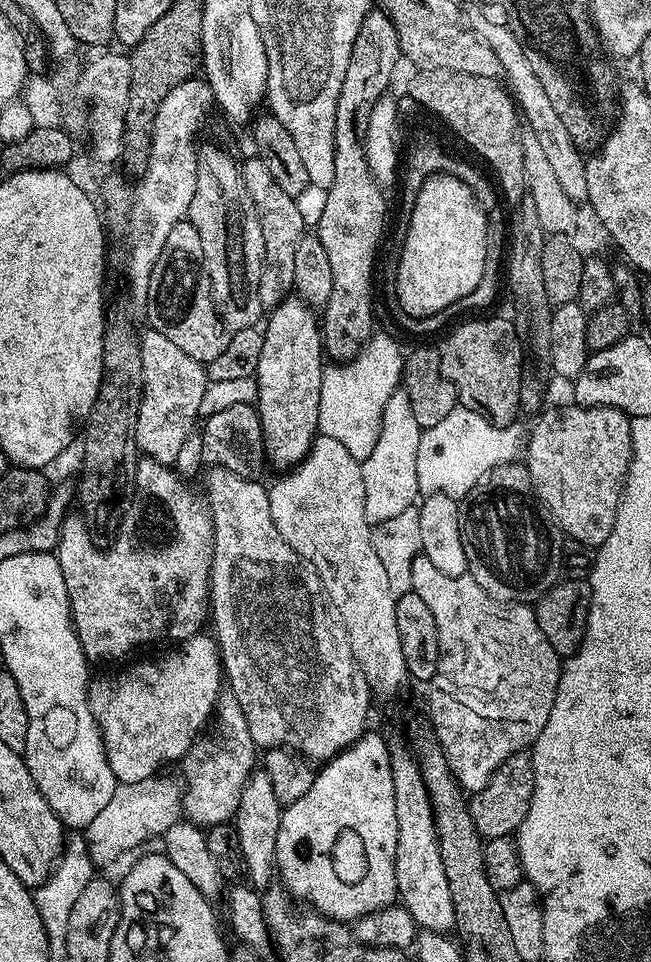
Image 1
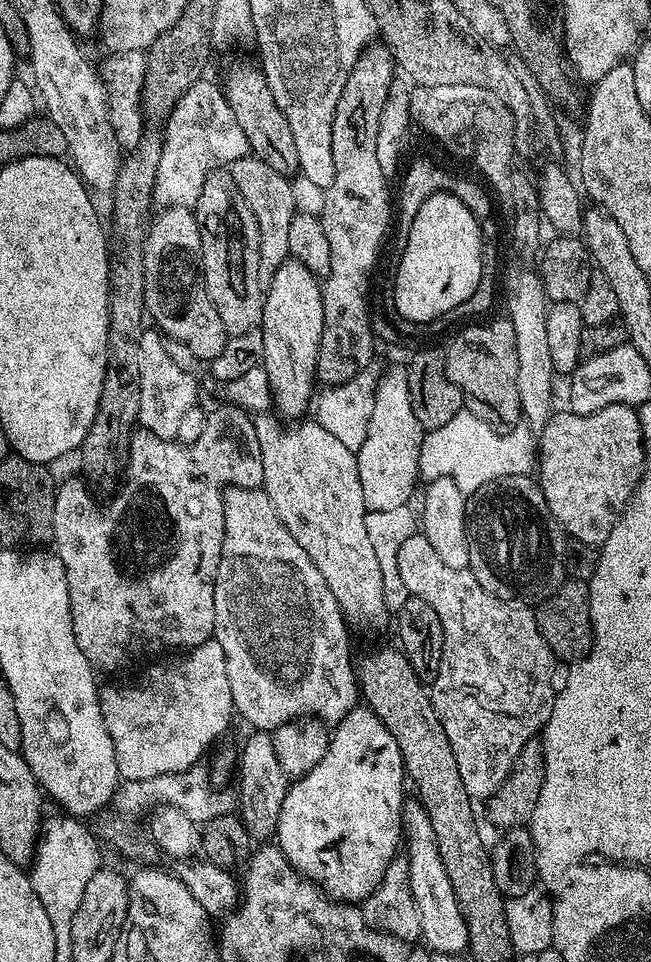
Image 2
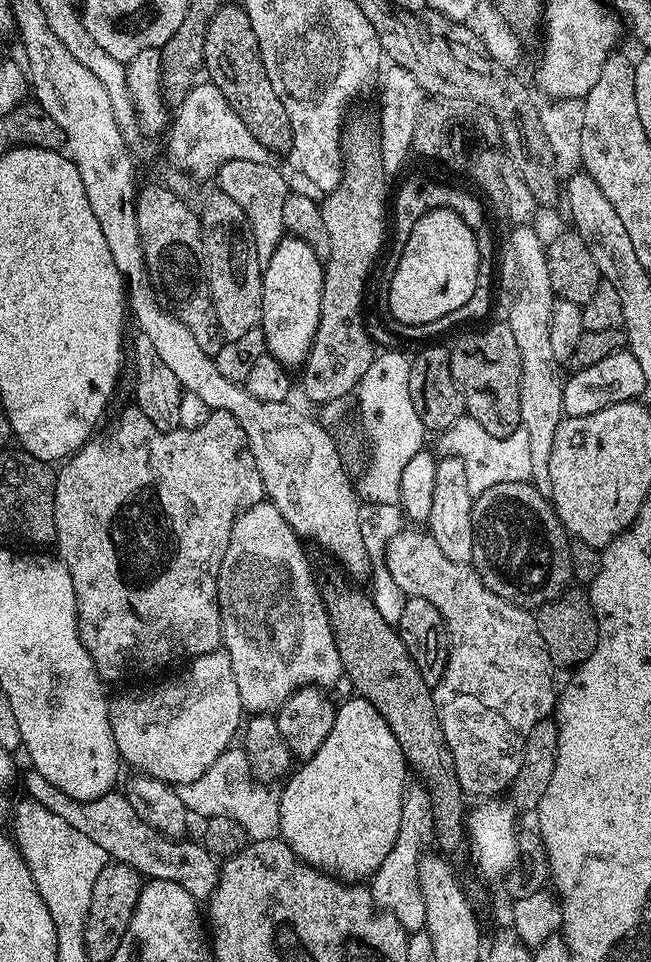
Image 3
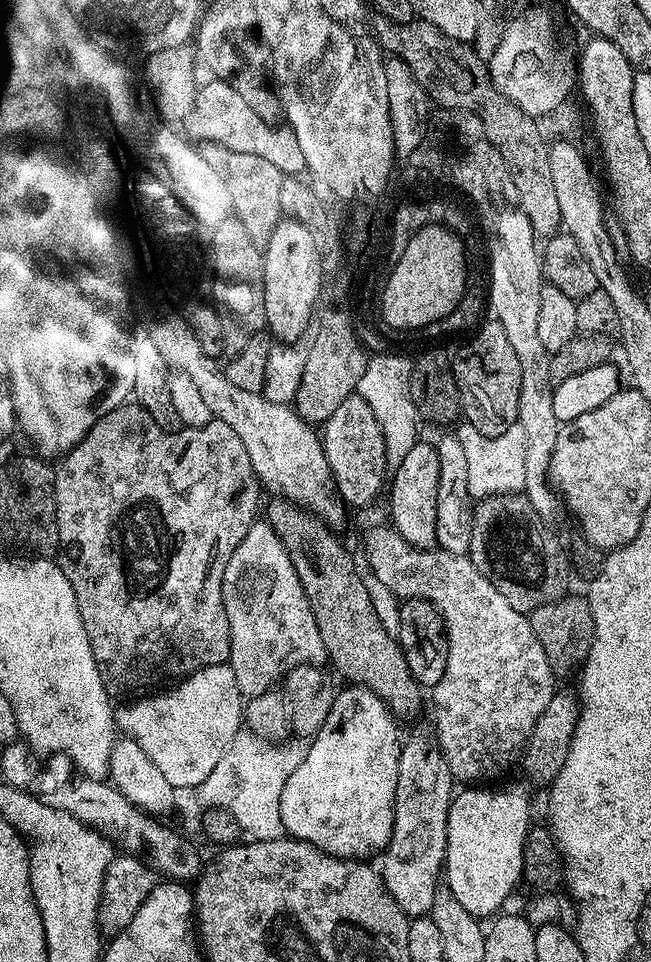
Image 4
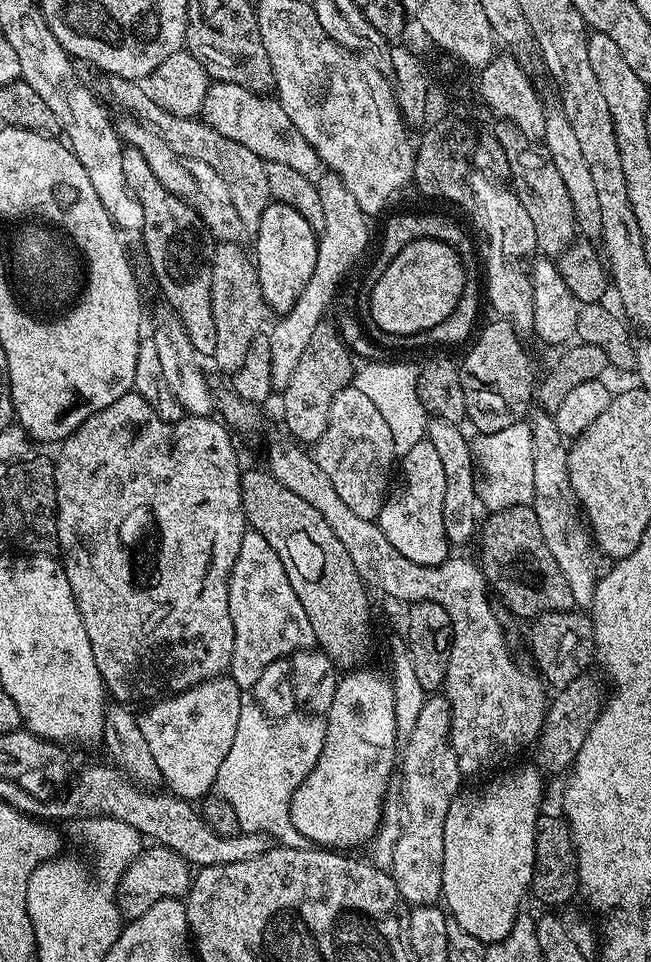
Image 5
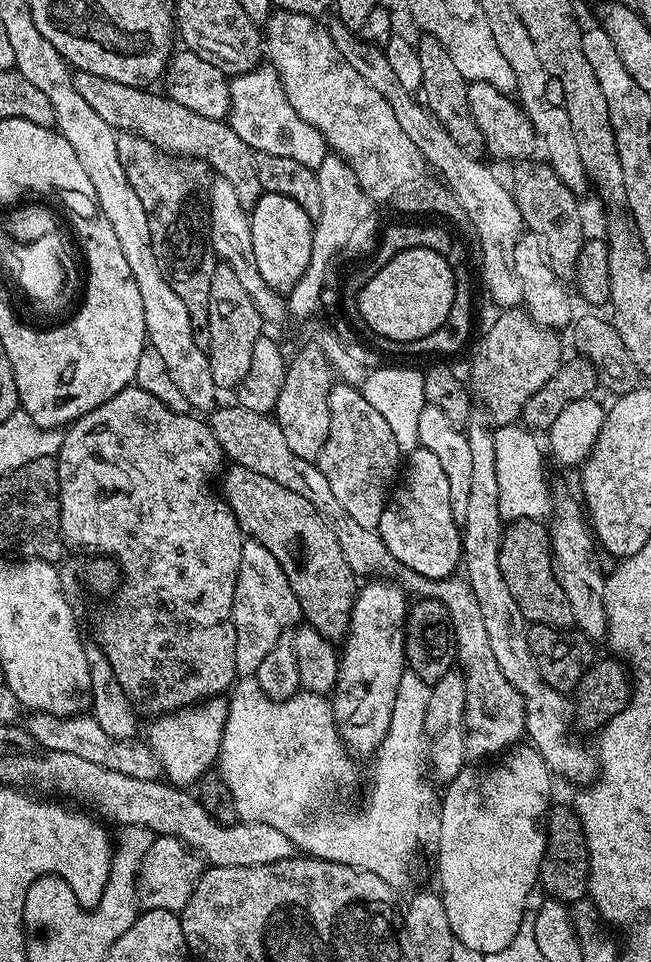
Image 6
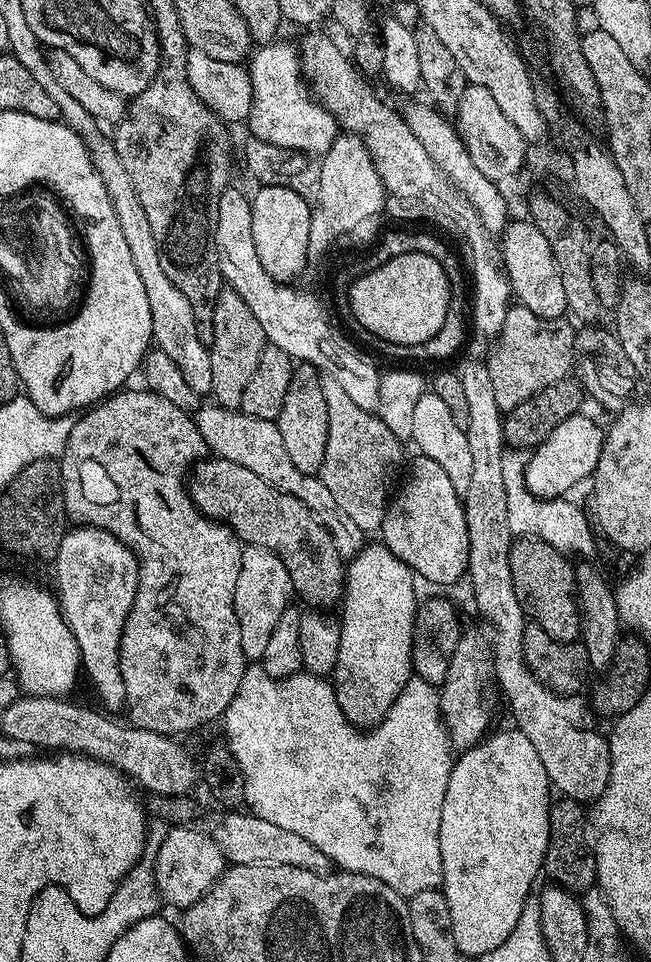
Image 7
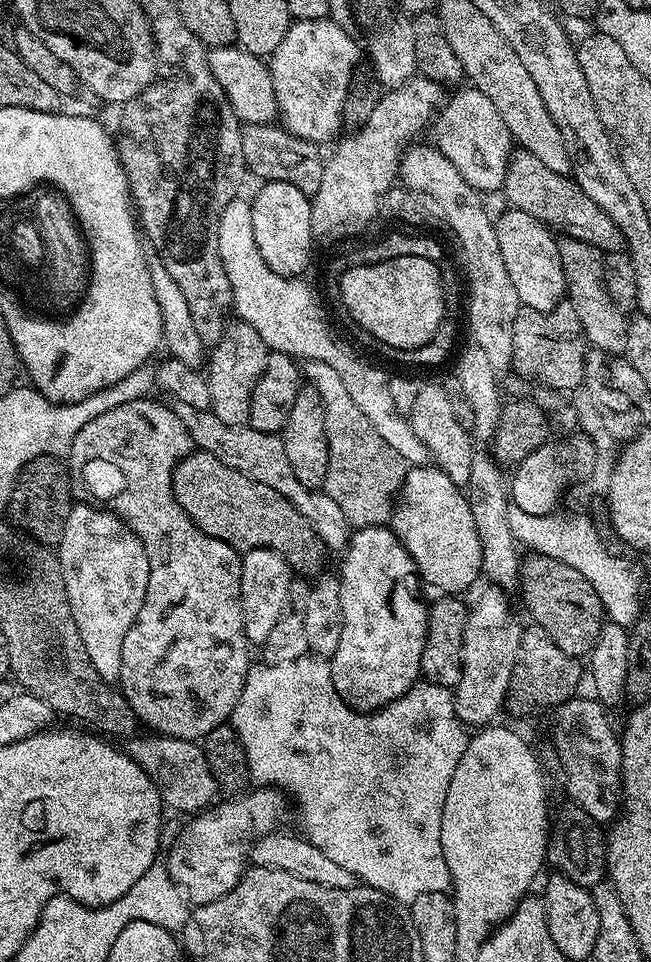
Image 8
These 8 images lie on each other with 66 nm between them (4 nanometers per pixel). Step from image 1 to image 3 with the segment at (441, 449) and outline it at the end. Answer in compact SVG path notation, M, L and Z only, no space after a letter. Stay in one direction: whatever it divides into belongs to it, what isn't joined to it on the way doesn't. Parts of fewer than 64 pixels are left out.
M467 414L455 420L439 437L443 450L449 456L457 456L466 468L466 482L473 493L485 492L490 486L498 486L502 482L531 481L530 441L526 430L521 426L509 436L486 434L474 417Z

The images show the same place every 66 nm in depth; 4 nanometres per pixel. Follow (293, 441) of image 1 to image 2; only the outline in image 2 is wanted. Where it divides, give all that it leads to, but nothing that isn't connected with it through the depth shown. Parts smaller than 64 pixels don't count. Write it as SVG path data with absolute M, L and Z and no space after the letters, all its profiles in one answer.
M289 258L274 274L272 281L266 285L264 293L264 309L260 319L260 333L264 347L262 361L266 370L266 378L270 378L270 390L275 411L284 418L300 418L309 411L314 400L312 387L317 387L316 363L318 362L318 346L322 342L322 284L314 273L299 260Z

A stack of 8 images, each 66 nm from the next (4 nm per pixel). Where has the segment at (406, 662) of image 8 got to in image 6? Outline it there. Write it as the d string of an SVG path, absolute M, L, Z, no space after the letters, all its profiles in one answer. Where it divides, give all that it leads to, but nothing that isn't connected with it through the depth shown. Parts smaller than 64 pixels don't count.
M376 578L365 584L368 585L365 588L363 585L356 594L352 621L348 624L348 634L340 652L340 677L336 679L336 686L330 693L330 699L332 713L345 749L349 753L357 752L358 755L368 758L375 753L382 738L386 738L386 730L390 730L390 718L394 714L394 698L398 693L398 682L402 682L402 674L406 671L404 621L408 619L410 600L399 583Z

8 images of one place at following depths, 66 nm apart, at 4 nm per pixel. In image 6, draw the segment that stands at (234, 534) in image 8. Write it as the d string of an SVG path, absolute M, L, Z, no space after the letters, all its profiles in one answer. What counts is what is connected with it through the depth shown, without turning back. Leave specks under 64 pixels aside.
M247 463L225 467L222 472L222 495L230 506L234 518L240 524L240 531L250 540L257 540L282 566L286 578L290 582L290 590L294 590L294 598L300 603L300 615L314 630L318 630L326 639L340 642L347 637L348 624L352 621L352 611L358 591L358 578L346 566L346 558L342 554L342 546L338 546L338 538L334 538L334 530L313 504L306 502L302 494L294 494L286 486L278 486L263 474L254 474Z

